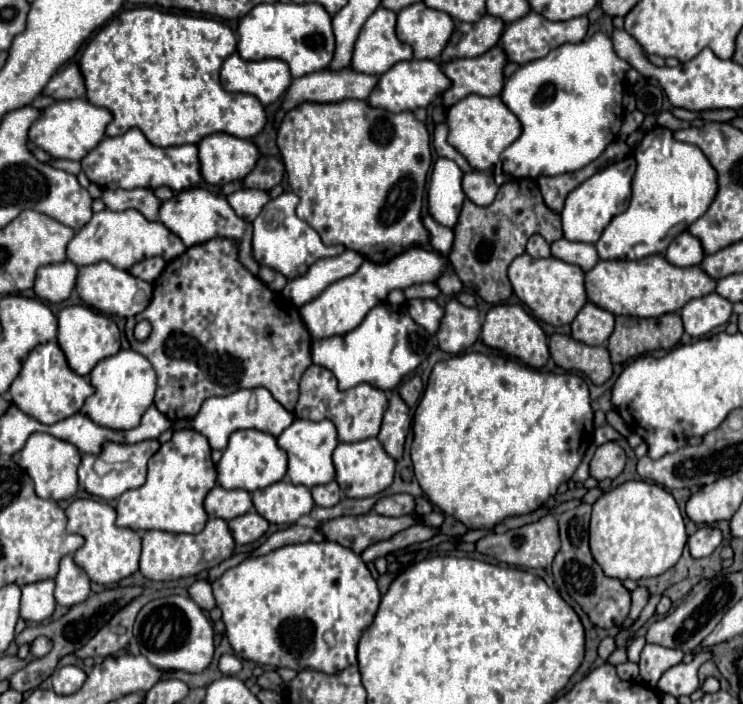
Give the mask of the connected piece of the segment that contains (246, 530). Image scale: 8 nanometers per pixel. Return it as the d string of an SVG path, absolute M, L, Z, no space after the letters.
M254 509L248 511L246 515L234 517L228 521L228 527L232 531L232 537L236 545L248 545L258 541L266 531L268 531L268 521L260 517Z

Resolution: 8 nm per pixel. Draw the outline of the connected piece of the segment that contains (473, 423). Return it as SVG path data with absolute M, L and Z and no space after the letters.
M462 353L444 361L438 361L430 373L428 385L424 389L424 395L414 411L414 423L412 423L412 465L414 465L414 475L422 487L422 491L428 495L428 499L440 507L446 515L456 517L462 521L468 529L492 529L500 525L506 517L516 517L516 515L528 515L536 511L548 497L556 495L558 485L566 483L576 467L580 465L588 445L592 443L594 435L594 423L592 423L592 407L590 407L590 393L588 385L584 379L576 373L542 373L536 371L524 363L518 363L516 359L508 359L502 355L482 355L482 353Z

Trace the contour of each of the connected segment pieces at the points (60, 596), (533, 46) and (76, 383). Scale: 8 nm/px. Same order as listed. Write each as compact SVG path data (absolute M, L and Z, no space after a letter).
M70 555L62 557L62 561L60 561L60 571L58 571L54 583L56 583L54 599L56 599L58 605L72 607L72 605L78 605L80 601L86 601L86 597L90 595L90 579L88 579L88 575L72 561Z
M530 11L522 19L506 25L506 29L502 31L500 43L504 47L508 61L514 61L518 65L526 65L528 61L546 57L550 49L556 49L556 45L564 45L564 41L582 41L586 35L586 29L588 29L586 17L576 17L570 21L548 21L548 19L540 17L538 13Z
M54 341L32 349L22 365L20 375L10 385L12 403L18 409L22 409L24 413L28 413L30 417L36 417L44 425L54 425L56 421L62 421L62 419L78 413L82 409L84 401L92 393L94 393L94 389L92 389L90 381L82 375L76 375L68 367L62 349Z

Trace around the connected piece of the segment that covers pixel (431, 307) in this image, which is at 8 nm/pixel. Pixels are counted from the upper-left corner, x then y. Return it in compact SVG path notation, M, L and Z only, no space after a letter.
M410 299L410 301L406 301L406 305L408 305L410 317L420 327L424 327L430 335L434 335L436 329L440 327L440 317L444 315L442 307L438 307L436 301L432 301L432 299Z

